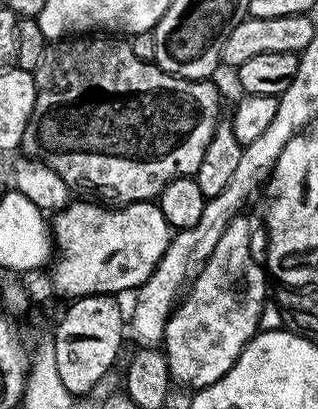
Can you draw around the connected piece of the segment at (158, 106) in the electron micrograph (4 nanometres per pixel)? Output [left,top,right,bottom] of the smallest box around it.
[21,37,221,204]

